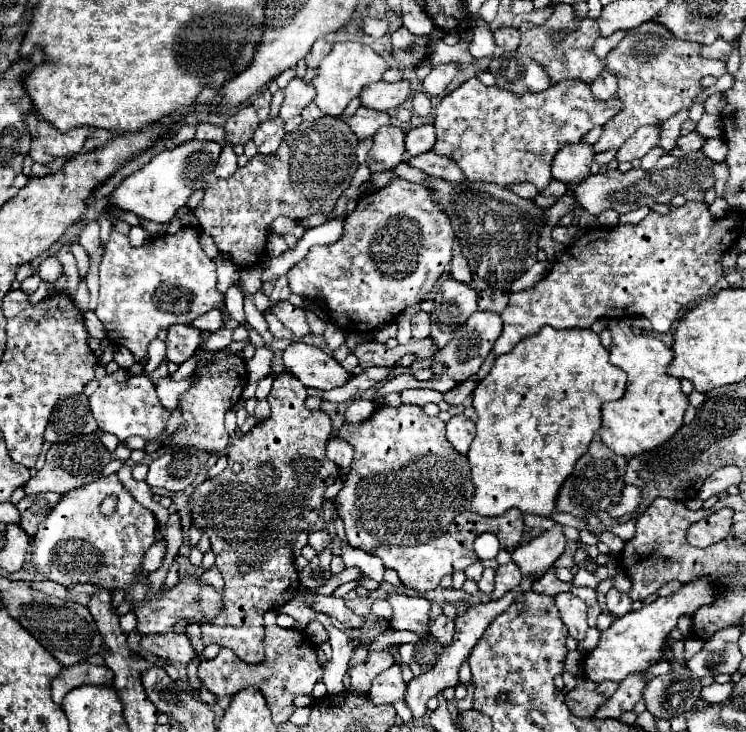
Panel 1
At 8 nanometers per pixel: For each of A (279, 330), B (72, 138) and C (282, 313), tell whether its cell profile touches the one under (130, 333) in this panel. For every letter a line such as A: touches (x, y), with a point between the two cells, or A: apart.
A: apart
B: apart
C: apart

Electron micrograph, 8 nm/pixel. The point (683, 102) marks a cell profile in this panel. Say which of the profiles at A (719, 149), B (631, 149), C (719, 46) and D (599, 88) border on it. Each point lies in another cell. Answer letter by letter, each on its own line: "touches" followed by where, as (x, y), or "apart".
A: apart
B: touches (636, 130)
C: touches (710, 58)
D: touches (615, 78)

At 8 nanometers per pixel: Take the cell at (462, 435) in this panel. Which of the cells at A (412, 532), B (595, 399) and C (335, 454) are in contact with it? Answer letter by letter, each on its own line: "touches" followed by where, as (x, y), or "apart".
A: touches (451, 443)
B: touches (473, 438)
C: apart

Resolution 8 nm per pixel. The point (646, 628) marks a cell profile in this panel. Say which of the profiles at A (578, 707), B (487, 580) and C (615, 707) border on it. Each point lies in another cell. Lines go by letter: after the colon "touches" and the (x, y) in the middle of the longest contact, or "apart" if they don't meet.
A: touches (599, 682)
B: apart
C: touches (632, 672)

